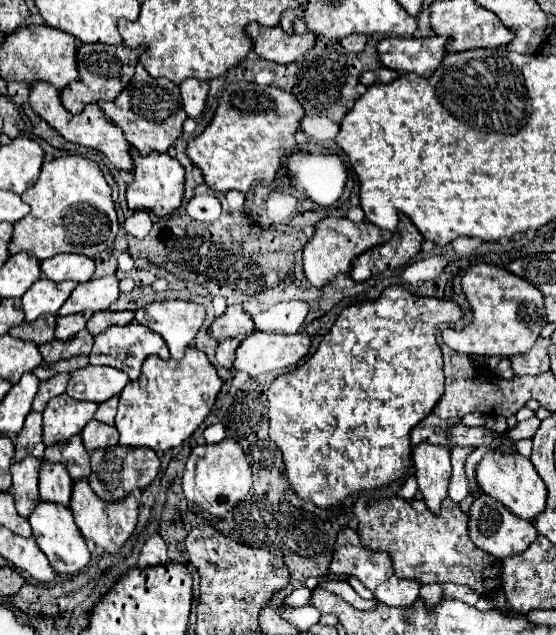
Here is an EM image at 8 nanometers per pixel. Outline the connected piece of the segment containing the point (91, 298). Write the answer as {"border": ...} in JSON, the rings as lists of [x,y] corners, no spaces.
{"border":[[[103,276],[103,278],[91,278],[83,284],[77,284],[67,302],[61,306],[59,314],[75,314],[83,310],[99,312],[107,310],[115,300],[119,298],[119,280],[117,276]]]}

